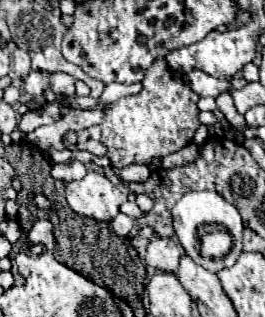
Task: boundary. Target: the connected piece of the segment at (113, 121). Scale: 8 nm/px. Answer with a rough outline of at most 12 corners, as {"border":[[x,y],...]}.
{"border":[[165,60],[107,118],[67,132],[99,140],[115,168],[187,146],[199,96]]}

